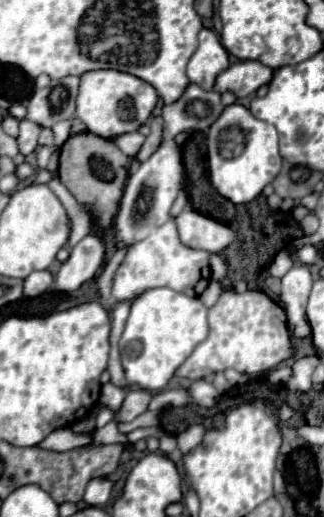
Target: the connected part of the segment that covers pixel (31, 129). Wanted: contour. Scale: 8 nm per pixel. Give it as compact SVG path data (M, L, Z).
M21 119L19 121L19 137L17 137L17 143L19 143L19 151L27 157L31 153L35 153L37 149L37 137L39 137L39 131L41 127L27 121L27 119Z

